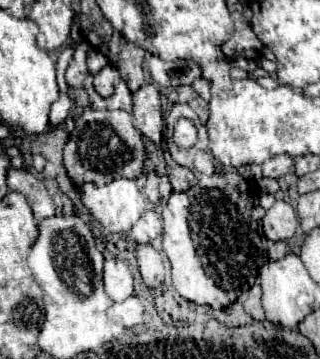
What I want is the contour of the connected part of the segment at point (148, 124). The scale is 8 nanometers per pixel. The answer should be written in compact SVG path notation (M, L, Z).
M153 84L141 86L133 94L133 118L135 126L155 144L163 142L163 112L161 112L161 98Z

